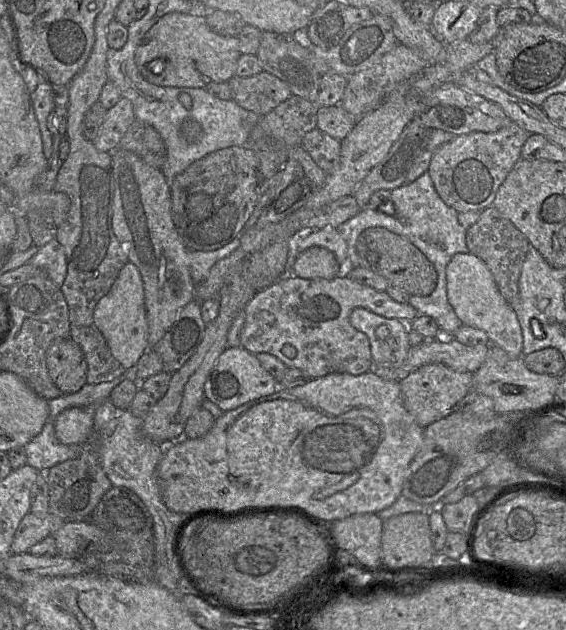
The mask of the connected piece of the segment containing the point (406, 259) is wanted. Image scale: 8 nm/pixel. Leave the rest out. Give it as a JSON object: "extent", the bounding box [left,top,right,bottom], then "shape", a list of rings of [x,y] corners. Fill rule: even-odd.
{"extent":[357,227,438,296],"shape":[[[370,227],[363,230],[357,239],[357,254],[361,267],[387,279],[410,296],[428,296],[436,288],[438,275],[434,265],[409,240],[383,228]]]}

